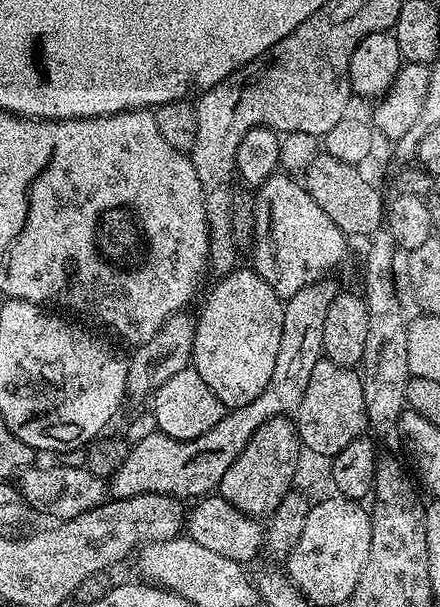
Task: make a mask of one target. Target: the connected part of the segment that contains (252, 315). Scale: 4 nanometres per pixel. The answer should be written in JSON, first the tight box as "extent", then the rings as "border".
{"extent":[191,267,284,410],"border":[[[236,267],[228,276],[214,281],[215,289],[208,294],[195,321],[191,364],[197,374],[205,378],[205,386],[217,394],[227,410],[245,406],[263,393],[265,386],[269,386],[269,378],[273,378],[273,366],[277,366],[277,350],[281,350],[284,301],[263,281],[258,272],[247,268]]]}

